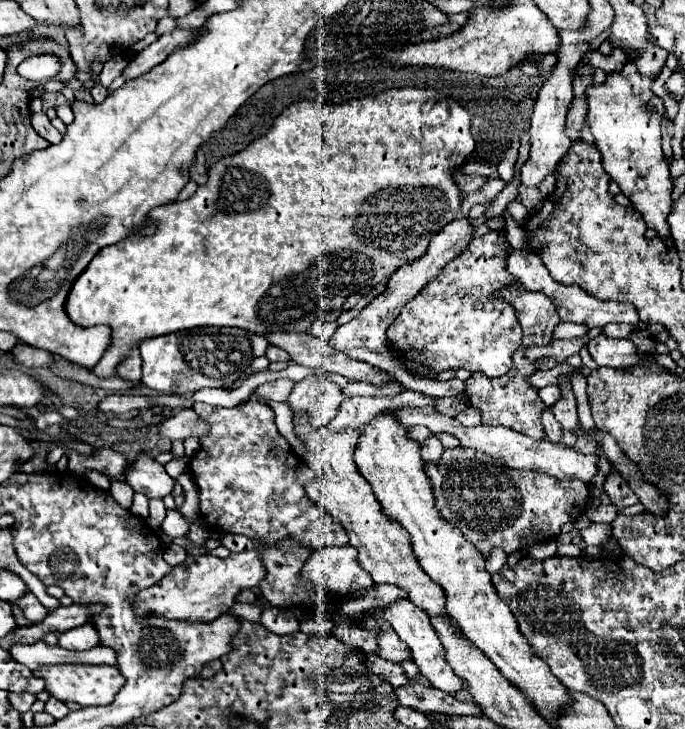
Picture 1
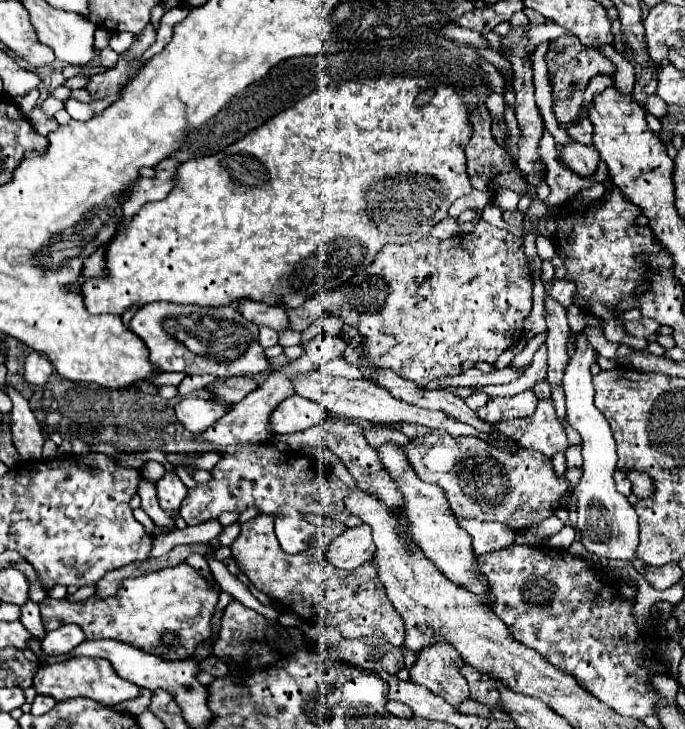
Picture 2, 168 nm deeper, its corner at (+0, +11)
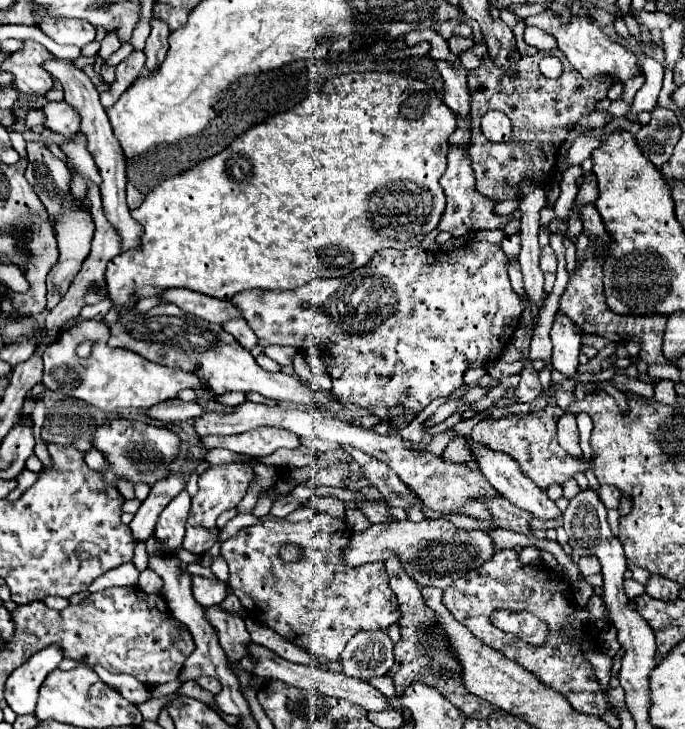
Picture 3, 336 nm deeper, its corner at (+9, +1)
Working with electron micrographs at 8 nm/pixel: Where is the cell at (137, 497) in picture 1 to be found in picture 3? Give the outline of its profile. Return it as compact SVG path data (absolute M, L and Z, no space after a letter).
M136 544L134 550L134 560L132 560L140 570L148 568L148 554L146 554L146 544Z

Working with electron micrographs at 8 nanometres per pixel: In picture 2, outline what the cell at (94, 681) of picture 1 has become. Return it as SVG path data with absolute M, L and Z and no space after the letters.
M87 656L69 658L65 662L57 662L57 664L49 664L49 666L39 668L35 672L33 686L35 686L37 694L51 696L51 698L55 698L55 702L83 696L83 698L91 698L91 700L95 700L99 704L107 704L107 706L121 704L121 702L137 698L141 694L141 690L135 684L129 684L127 680L121 680L119 676L115 676L115 670L111 668L111 664L107 660L87 658Z

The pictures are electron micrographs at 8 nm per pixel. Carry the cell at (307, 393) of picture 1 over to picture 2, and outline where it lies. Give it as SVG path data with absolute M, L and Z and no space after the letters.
M293 394L271 412L269 426L271 426L273 434L293 434L299 430L313 428L325 416L327 416L327 412L323 410L323 406L315 404L313 400Z

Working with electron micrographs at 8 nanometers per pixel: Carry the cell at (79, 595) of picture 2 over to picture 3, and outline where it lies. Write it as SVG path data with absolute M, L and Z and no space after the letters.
M132 562L122 564L122 566L114 568L114 570L102 574L102 578L98 578L88 588L88 592L98 592L98 590L104 590L104 588L110 588L110 586L136 586L138 574L140 574L140 570Z

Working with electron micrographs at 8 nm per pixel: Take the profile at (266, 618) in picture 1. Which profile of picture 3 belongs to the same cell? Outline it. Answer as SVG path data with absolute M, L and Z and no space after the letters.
M194 576L192 578L192 592L194 592L194 598L200 604L214 606L214 604L220 604L230 594L230 588L228 588L226 582Z

